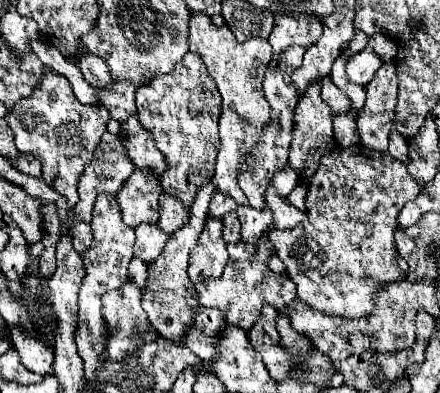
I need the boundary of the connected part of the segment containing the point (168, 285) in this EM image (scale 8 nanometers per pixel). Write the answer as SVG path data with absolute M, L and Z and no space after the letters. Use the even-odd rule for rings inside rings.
M209 183L207 187L201 187L201 191L197 193L197 199L191 207L191 219L185 223L185 227L181 227L181 231L177 231L177 235L171 235L171 239L165 245L165 249L161 251L161 255L147 269L149 277L147 277L147 285L143 289L143 307L145 307L153 327L157 327L159 335L169 339L177 347L185 347L187 329L193 325L193 319L201 309L201 305L197 301L195 285L187 275L187 263L189 263L189 253L197 245L197 239L205 227L207 205L209 205L209 199L213 197L213 193L215 193L213 183Z

